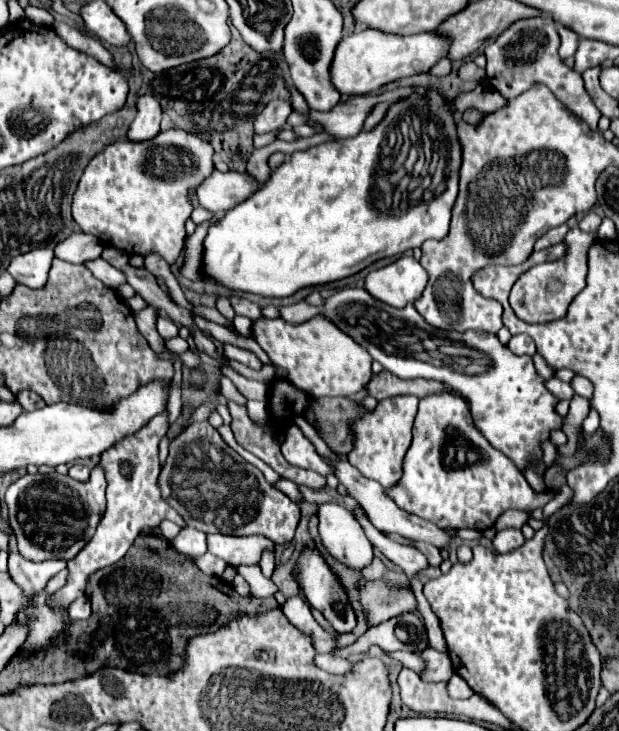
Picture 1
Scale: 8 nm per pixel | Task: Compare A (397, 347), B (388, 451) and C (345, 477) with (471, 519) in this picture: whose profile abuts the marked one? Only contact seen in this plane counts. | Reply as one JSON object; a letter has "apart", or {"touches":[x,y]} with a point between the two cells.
{"A":{"touches":[488,441]},"B":{"touches":[408,449]},"C":{"touches":[412,513]}}

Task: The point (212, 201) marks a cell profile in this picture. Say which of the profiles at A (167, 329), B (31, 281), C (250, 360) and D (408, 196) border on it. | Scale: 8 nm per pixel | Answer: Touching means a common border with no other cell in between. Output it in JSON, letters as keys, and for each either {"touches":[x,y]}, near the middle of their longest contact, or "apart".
{"A":"apart","B":"apart","C":"apart","D":{"touches":[242,201]}}

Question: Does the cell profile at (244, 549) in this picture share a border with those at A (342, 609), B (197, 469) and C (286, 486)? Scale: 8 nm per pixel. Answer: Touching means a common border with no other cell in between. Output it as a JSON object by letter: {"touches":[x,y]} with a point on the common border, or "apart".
{"A":"apart","B":{"touches":[243,535]},"C":"apart"}

